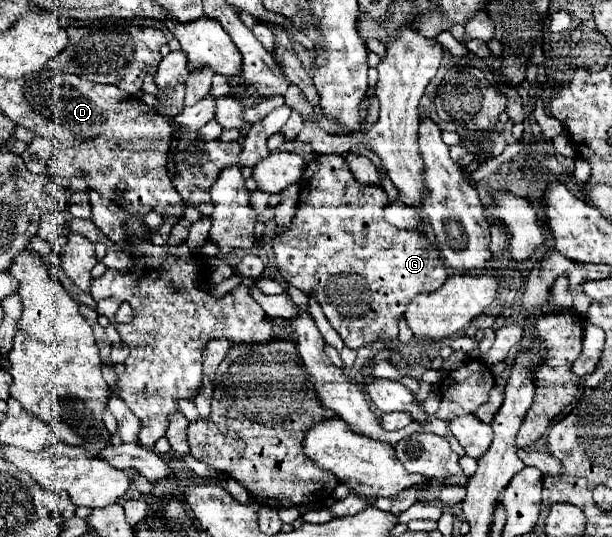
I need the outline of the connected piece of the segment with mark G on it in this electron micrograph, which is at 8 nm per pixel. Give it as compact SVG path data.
M317 155L307 163L301 185L301 201L289 227L275 233L273 255L279 273L293 287L309 293L323 307L331 327L341 335L349 349L375 343L395 343L399 337L399 319L405 307L421 293L437 291L449 277L443 259L421 231L397 229L383 221L383 205L389 197L379 185L359 183L343 155Z

